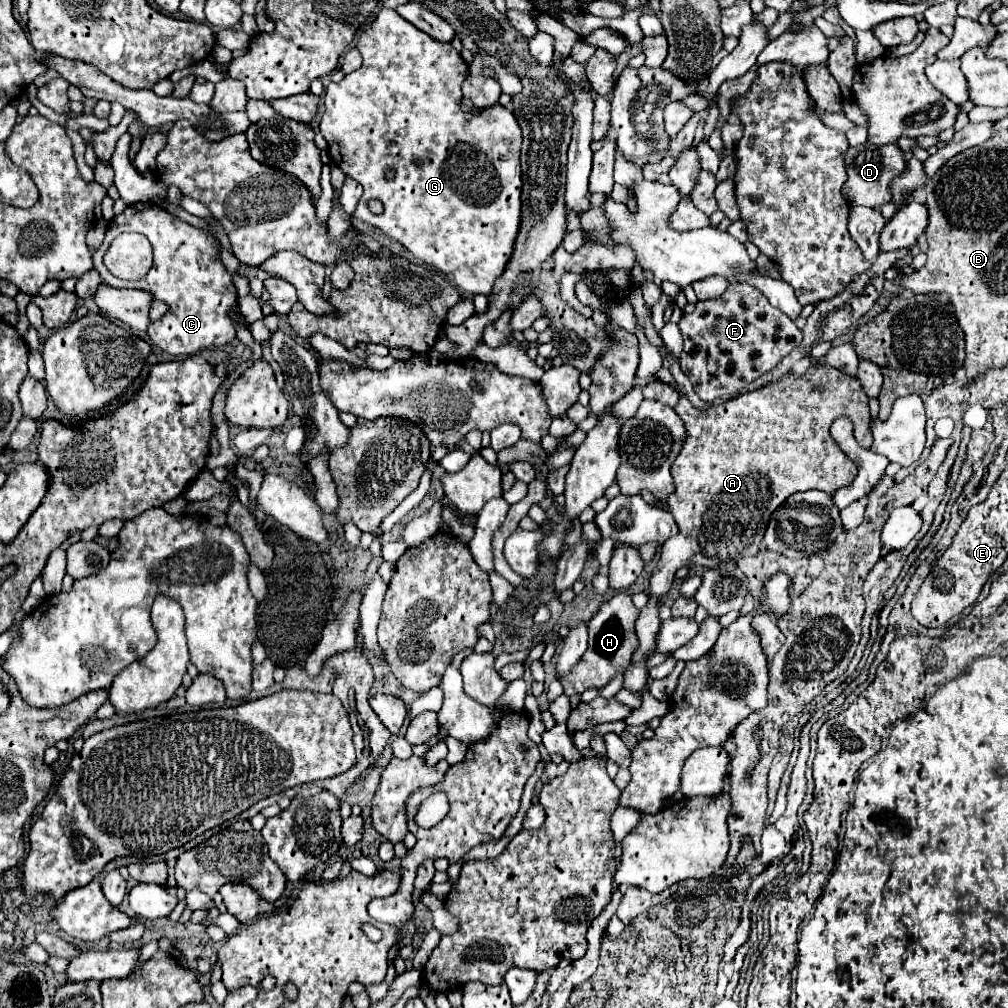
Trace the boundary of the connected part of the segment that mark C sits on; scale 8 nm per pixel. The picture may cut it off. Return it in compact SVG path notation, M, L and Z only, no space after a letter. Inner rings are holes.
M151 201L133 203L121 215L115 215L115 219L109 223L101 247L93 255L93 269L97 269L103 283L111 287L147 289L155 295L155 299L169 305L169 313L161 321L149 325L149 339L171 355L187 357L209 347L225 345L235 337L235 323L227 313L229 307L237 301L237 289L231 281L231 275L219 261L213 239L205 231L177 219L161 205L151 205ZM125 231L137 231L145 235L153 245L153 267L149 275L139 281L117 279L103 265L103 255L111 241Z

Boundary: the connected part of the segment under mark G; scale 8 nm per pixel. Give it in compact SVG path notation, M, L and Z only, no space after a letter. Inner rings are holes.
M383 7L377 13L375 21L359 35L357 49L363 57L361 67L357 71L349 73L349 75L345 75L345 79L341 83L329 83L327 85L327 89L325 89L325 113L323 113L323 119L321 119L321 133L323 133L323 137L329 145L329 155L331 155L333 163L337 167L341 167L341 171L345 175L353 177L355 181L359 181L363 185L363 195L357 203L353 217L381 229L387 237L405 245L411 255L421 259L423 263L433 265L439 271L443 271L449 279L453 279L457 283L457 287L461 291L471 293L471 295L477 295L477 293L489 295L491 289L493 289L493 281L499 275L503 275L507 263L511 261L511 251L515 249L515 239L517 239L517 233L519 233L519 227L521 227L521 161L519 161L519 155L521 155L523 135L521 135L521 127L519 127L515 115L509 109L505 109L503 105L481 109L479 113L463 113L459 109L459 99L463 97L461 83L469 75L469 67L463 61L463 57L451 47L451 43L439 43L439 41L431 39L429 35L425 35L417 27L411 27L411 23L401 19L401 15L397 15L393 9ZM385 169L395 169L393 181L385 179ZM371 199L379 199L383 203L385 211L381 215L373 215L367 209L367 201L371 201Z

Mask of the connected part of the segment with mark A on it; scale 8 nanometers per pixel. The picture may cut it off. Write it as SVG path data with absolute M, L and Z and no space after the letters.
M813 365L807 373L795 375L789 373L779 379L779 383L771 383L767 387L755 389L751 393L743 393L723 405L715 405L709 411L699 413L685 395L681 395L677 407L677 415L683 419L687 437L683 449L679 451L671 475L675 479L675 491L665 499L667 511L673 515L679 535L667 539L663 543L663 553L657 563L657 569L651 575L649 583L649 601L641 609L637 619L637 639L639 647L631 657L631 663L639 663L639 659L647 659L651 655L651 647L655 647L655 635L659 635L661 619L659 607L663 597L669 593L675 573L683 565L693 567L719 567L725 563L735 563L743 557L757 555L761 547L763 533L767 529L771 513L793 493L819 489L825 493L835 493L839 487L849 485L855 475L855 463L841 451L839 443L831 437L831 423L839 417L849 417L854 423L854 437L858 443L869 449L872 435L869 429L869 399L861 389L857 377L845 377L837 369L827 365Z

